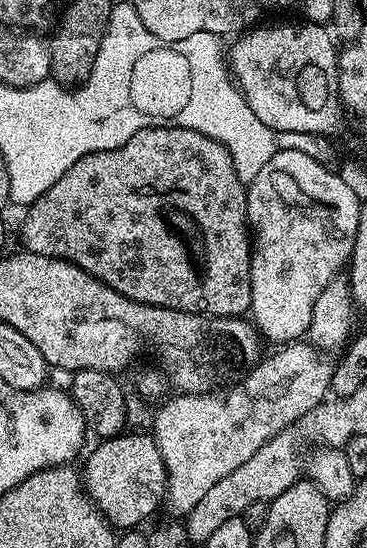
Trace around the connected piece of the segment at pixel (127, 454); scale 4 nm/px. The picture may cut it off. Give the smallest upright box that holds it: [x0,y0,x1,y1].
[81,432,167,528]

